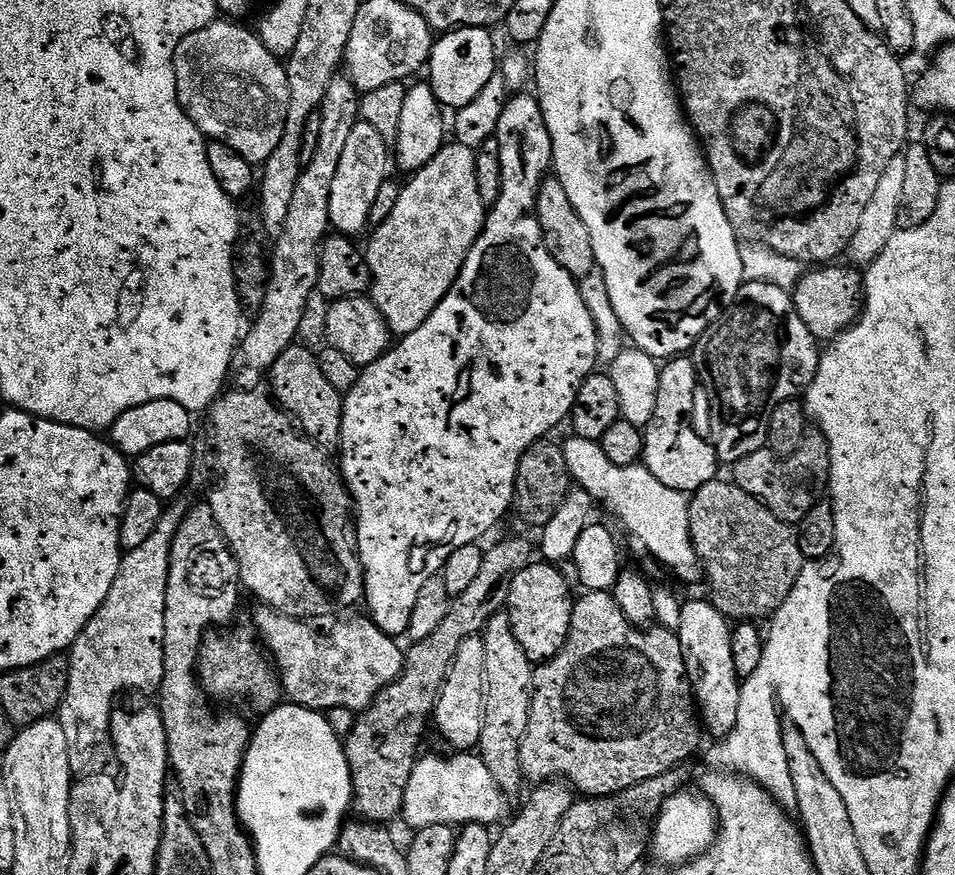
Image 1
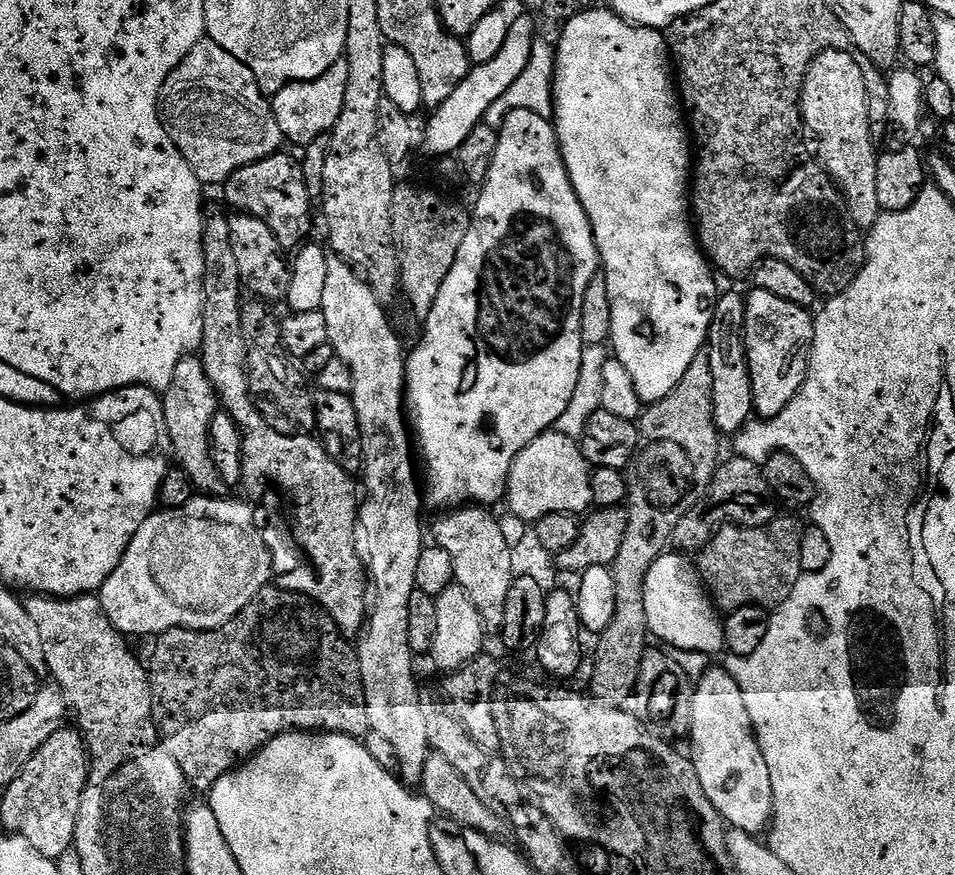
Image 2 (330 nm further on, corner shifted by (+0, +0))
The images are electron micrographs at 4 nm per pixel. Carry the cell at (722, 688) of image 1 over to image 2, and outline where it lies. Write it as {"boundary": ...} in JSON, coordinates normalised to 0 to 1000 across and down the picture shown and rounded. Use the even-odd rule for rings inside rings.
{"boundary":[[[742,762],[728,778],[725,787],[725,824],[720,835],[725,846],[723,867],[727,880],[731,880],[731,894],[735,894],[739,912],[748,917],[748,926],[752,926],[759,943],[773,951],[799,952],[807,943],[810,921],[810,903],[806,903],[806,875],[802,875],[802,866],[798,866],[798,857],[785,825],[785,815],[781,813],[781,802],[777,799],[777,789],[773,789],[773,779],[769,779],[761,762]]]}

